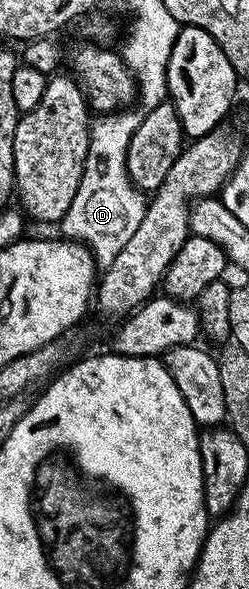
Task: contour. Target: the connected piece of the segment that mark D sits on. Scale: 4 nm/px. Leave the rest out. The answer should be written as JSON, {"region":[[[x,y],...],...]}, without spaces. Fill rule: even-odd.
{"region":[[[127,107],[116,113],[99,116],[90,127],[90,146],[84,163],[83,177],[72,205],[62,217],[60,228],[63,238],[79,242],[89,248],[94,264],[105,267],[120,255],[128,239],[136,235],[140,219],[144,219],[147,198],[126,174],[128,143],[142,122],[142,113]]]}

